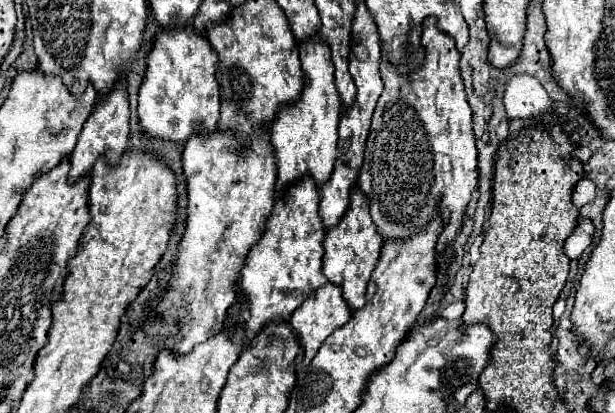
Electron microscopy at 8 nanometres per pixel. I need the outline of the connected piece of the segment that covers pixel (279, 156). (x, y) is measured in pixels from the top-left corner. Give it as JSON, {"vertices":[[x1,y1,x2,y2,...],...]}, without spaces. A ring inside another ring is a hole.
{"vertices":[[319,36,299,44,301,68,305,78,305,88,299,104,289,104,271,124,271,144,277,162,277,184,275,190,281,192,287,184,297,182,305,174,311,174,317,190,331,178,337,160,337,124,339,124,339,96,333,82,333,64,329,58,329,48]]}

